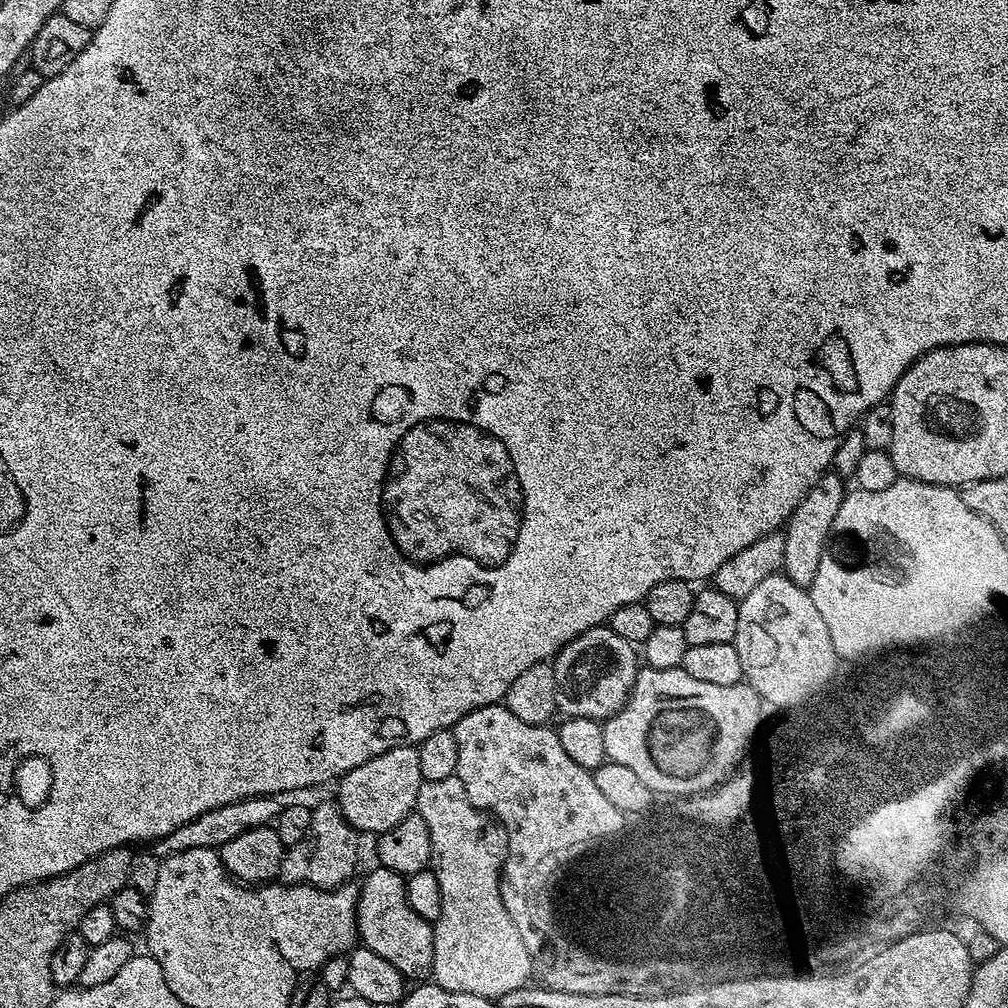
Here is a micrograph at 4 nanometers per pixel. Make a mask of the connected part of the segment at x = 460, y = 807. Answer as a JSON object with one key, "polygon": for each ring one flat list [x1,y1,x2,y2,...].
{"polygon":[[456,777,442,778,442,782,425,780,418,790,415,811,430,826,432,859,438,884,442,886,442,914,434,921,434,962,431,979,440,988,462,994,478,994,499,998,529,983,533,953,528,952,518,926,503,905,500,893,502,852,492,848,492,836,484,825,485,813,473,806,466,794,466,786]]}

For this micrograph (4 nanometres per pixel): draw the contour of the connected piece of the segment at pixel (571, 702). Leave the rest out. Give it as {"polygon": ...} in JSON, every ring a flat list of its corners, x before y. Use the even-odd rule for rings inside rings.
{"polygon":[[601,626,586,630,581,636,570,641,561,652,557,652,554,657,554,667,556,686,562,686,564,690,562,707,559,711,565,717,590,718,603,722,628,703,642,664,638,659,637,645,626,642,626,638,618,638,618,634,614,634,612,628],[574,686,576,686,576,700,574,700]]}

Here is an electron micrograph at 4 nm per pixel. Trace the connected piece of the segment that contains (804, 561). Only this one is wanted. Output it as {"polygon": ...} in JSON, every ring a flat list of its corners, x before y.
{"polygon":[[836,470,825,472,824,476,810,490,810,494,796,507,796,512,786,525,785,558,783,575,791,578,799,588,811,589,816,583,820,564,826,559,826,549,830,544,834,520,846,495,844,480]]}

